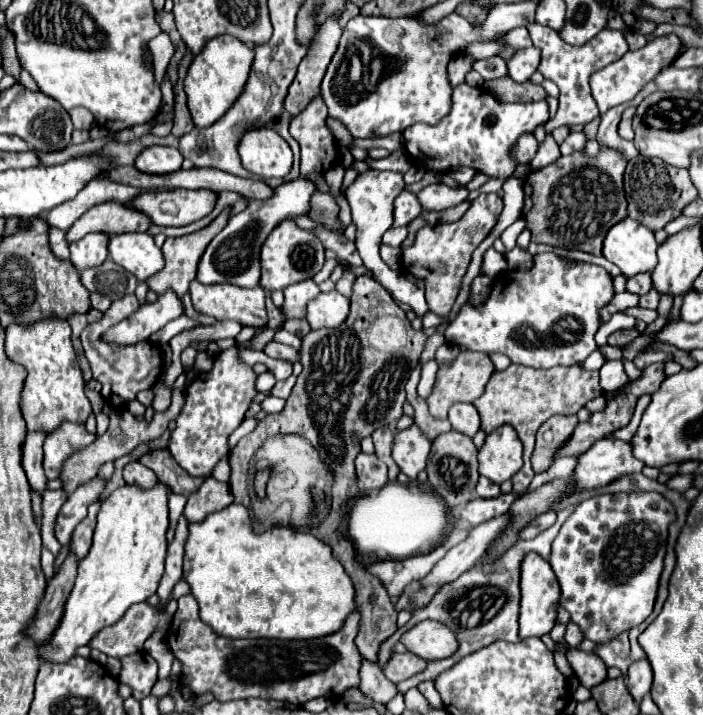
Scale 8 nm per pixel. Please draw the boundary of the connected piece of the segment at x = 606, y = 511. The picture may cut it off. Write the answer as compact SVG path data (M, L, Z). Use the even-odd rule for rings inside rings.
M620 492L600 494L578 504L572 516L560 528L552 552L550 566L560 582L562 598L560 604L570 612L574 624L580 626L588 640L606 644L614 636L632 630L642 624L654 608L660 574L664 570L668 526L676 520L676 510L670 500L656 492Z

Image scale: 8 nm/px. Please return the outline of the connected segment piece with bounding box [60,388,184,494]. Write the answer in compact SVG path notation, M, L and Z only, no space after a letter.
M174 388L174 390L172 390L172 404L170 404L170 408L168 408L166 412L156 412L152 422L144 422L144 420L142 420L142 422L136 422L136 418L134 418L128 410L116 410L116 412L112 412L112 414L110 414L110 426L108 426L106 434L104 434L104 436L98 436L90 446L82 448L80 452L76 452L74 456L70 456L70 458L66 460L64 470L62 470L62 476L60 476L62 482L64 482L64 492L66 492L66 494L72 494L80 484L92 480L92 478L98 474L98 470L100 470L100 466L102 466L104 462L110 462L110 460L114 462L114 460L118 460L118 458L130 454L130 452L132 452L136 446L140 446L142 442L150 442L150 440L160 438L160 436L168 430L170 420L174 420L174 418L180 414L182 406L184 406L184 390L176 390L176 388Z

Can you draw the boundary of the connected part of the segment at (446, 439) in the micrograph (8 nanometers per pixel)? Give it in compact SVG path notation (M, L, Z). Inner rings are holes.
M450 430L440 434L434 442L432 442L432 452L426 464L426 472L428 472L428 482L434 488L434 492L450 506L450 508L458 508L464 506L472 496L474 496L474 486L478 482L478 462L476 462L476 446L472 442L472 438Z

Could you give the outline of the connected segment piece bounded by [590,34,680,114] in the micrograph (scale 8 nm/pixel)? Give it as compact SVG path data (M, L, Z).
M666 34L660 38L650 38L644 48L626 52L620 60L604 66L604 70L598 70L590 76L590 88L592 88L592 98L596 100L600 114L608 112L610 108L630 102L650 80L658 76L658 72L674 62L674 56L680 50L680 38L676 34Z

